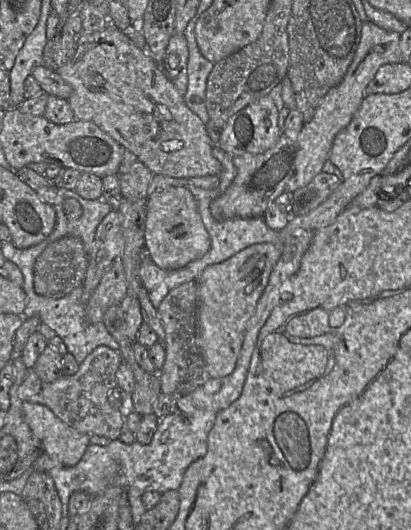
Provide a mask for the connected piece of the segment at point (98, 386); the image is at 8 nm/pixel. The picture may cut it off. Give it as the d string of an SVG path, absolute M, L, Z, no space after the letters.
M99 346L85 358L74 375L63 375L54 382L44 382L33 368L28 369L18 396L22 401L48 407L61 421L79 432L116 440L120 437L124 416L111 407L108 393L118 386L116 372L122 362L118 351Z

